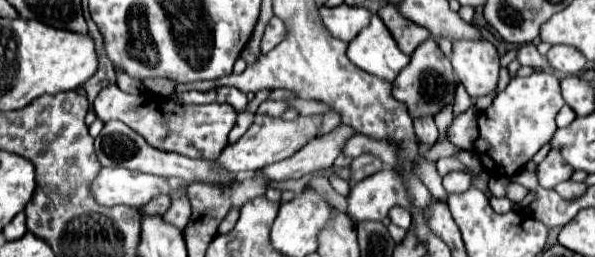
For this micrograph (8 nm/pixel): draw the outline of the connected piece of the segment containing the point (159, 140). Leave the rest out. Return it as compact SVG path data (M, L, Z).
M110 84L100 90L94 100L94 112L102 122L124 122L134 132L144 136L154 148L178 152L190 158L212 158L212 154L216 154L220 146L226 146L228 132L236 124L236 110L228 104L178 104L172 98L158 98L148 92L128 94L122 92L116 84Z

